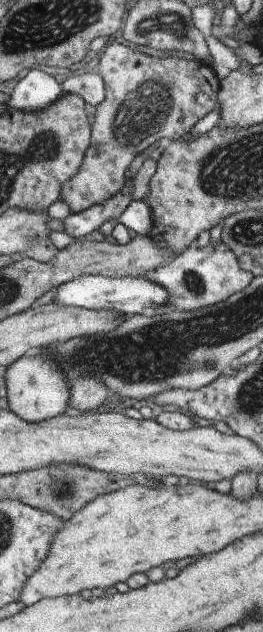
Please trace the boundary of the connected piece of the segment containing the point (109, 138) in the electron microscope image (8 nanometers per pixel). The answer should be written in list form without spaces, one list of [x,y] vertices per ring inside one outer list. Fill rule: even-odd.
[[[114,40],[103,51],[96,69],[106,84],[105,100],[97,107],[92,125],[92,143],[87,149],[80,171],[62,188],[60,199],[71,208],[71,212],[80,213],[108,198],[115,196],[127,186],[131,177],[131,166],[135,158],[147,150],[155,140],[177,141],[187,135],[194,126],[211,114],[218,106],[221,93],[221,81],[209,64],[188,55],[171,57],[149,56],[131,46],[125,46],[122,40]]]

